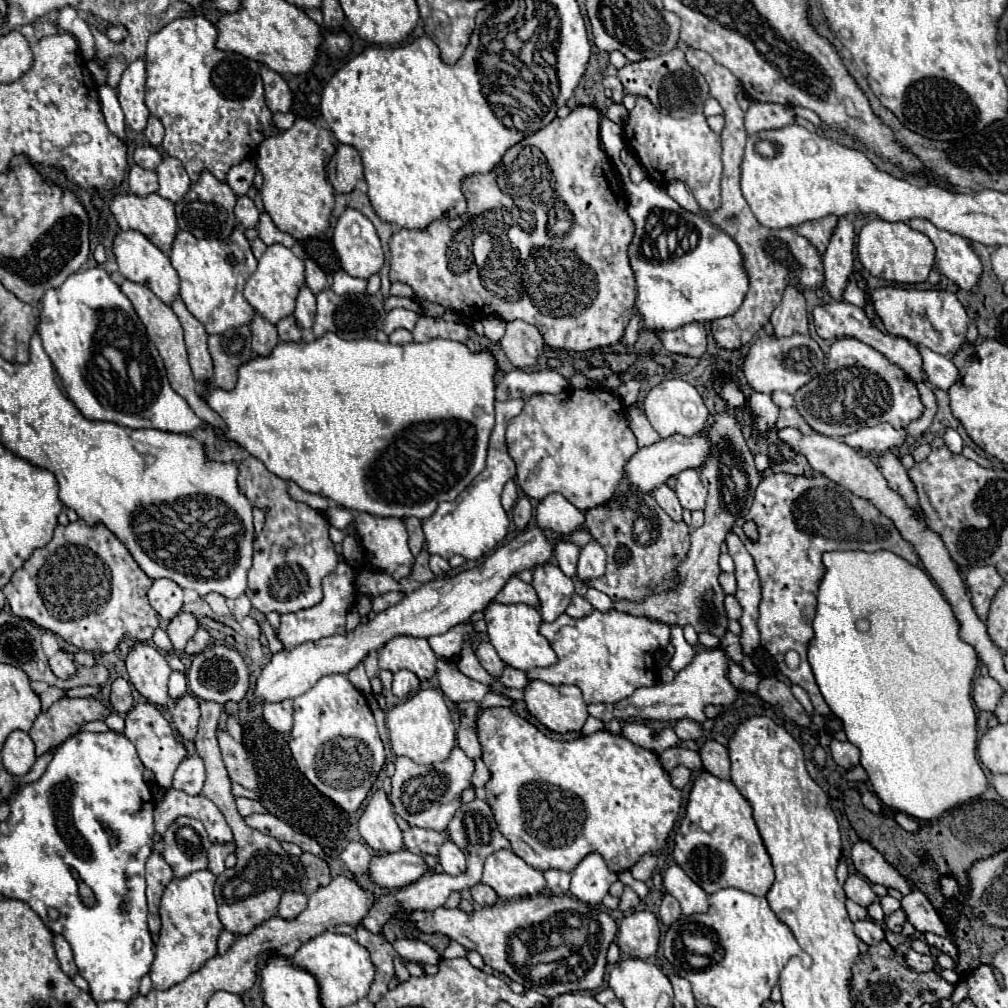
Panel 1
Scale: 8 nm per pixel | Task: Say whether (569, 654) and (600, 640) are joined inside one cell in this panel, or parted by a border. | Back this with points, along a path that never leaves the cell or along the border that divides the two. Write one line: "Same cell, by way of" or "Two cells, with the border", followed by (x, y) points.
Same cell, by way of (571, 656)

